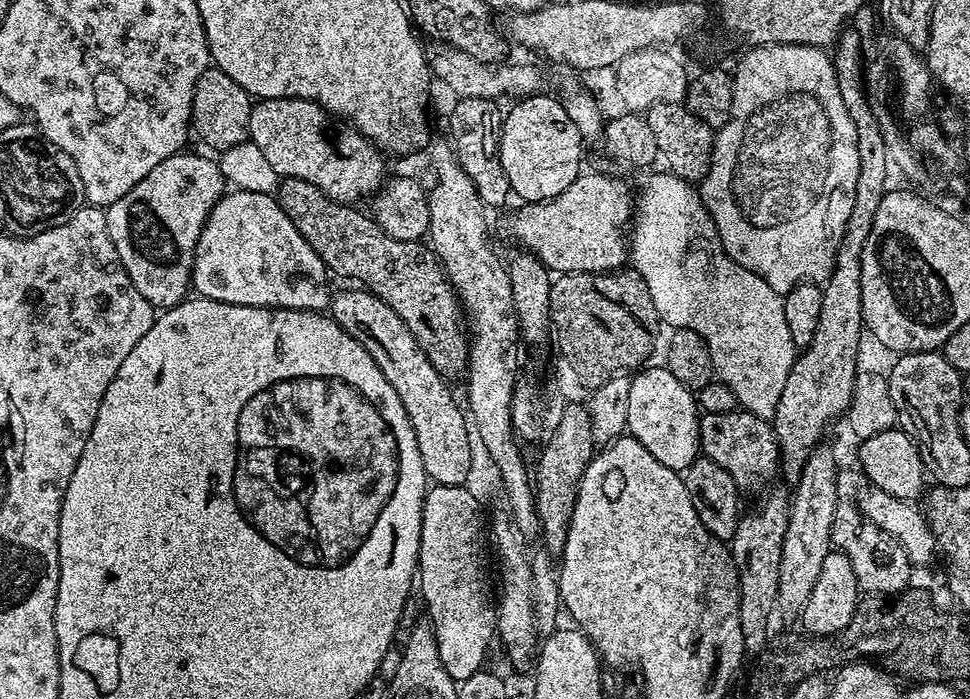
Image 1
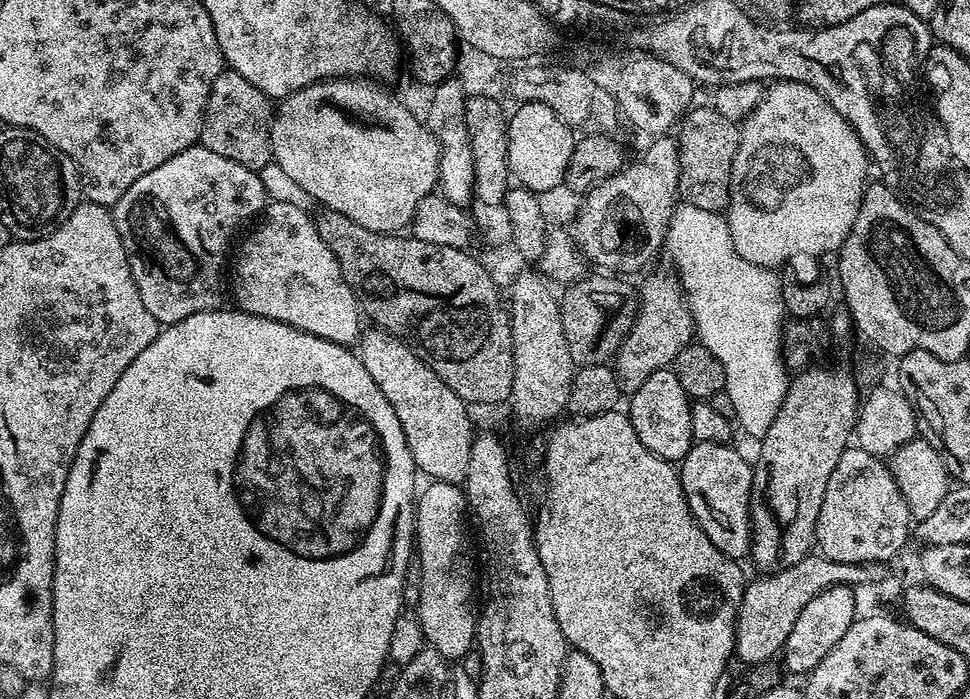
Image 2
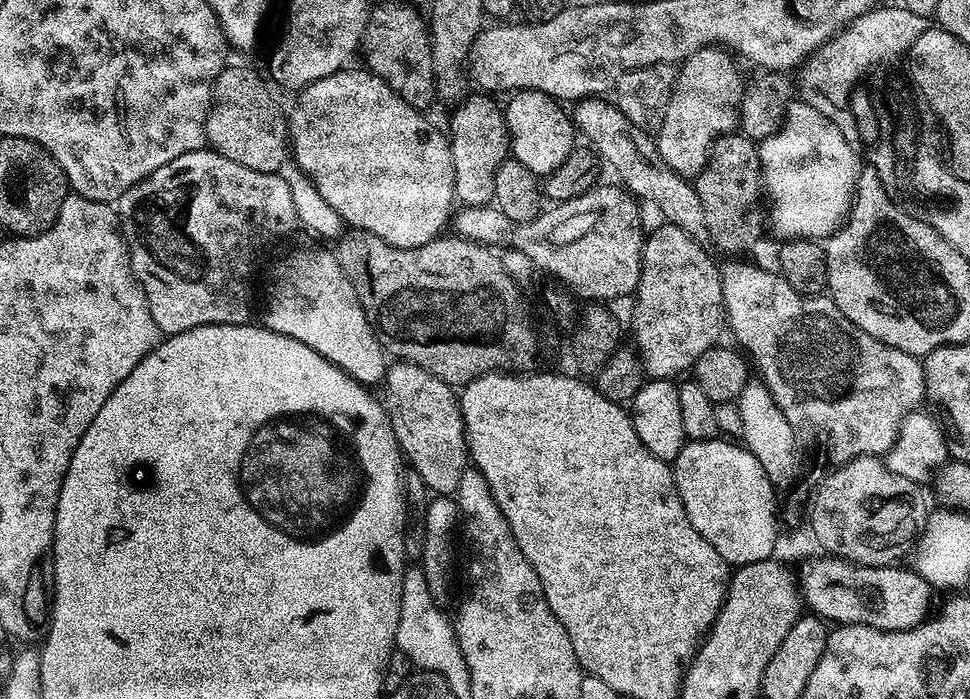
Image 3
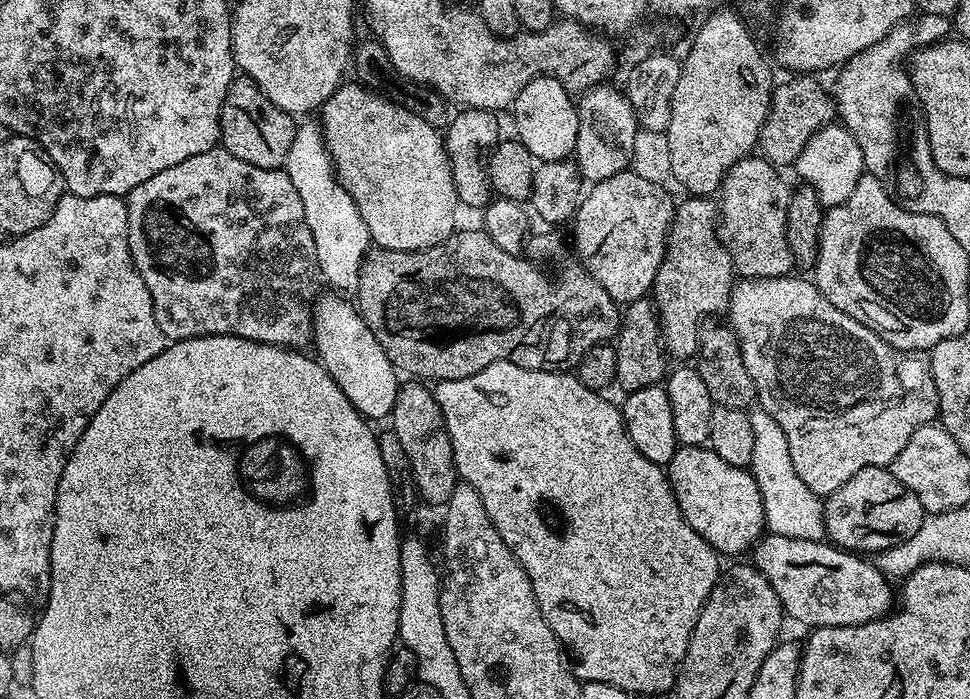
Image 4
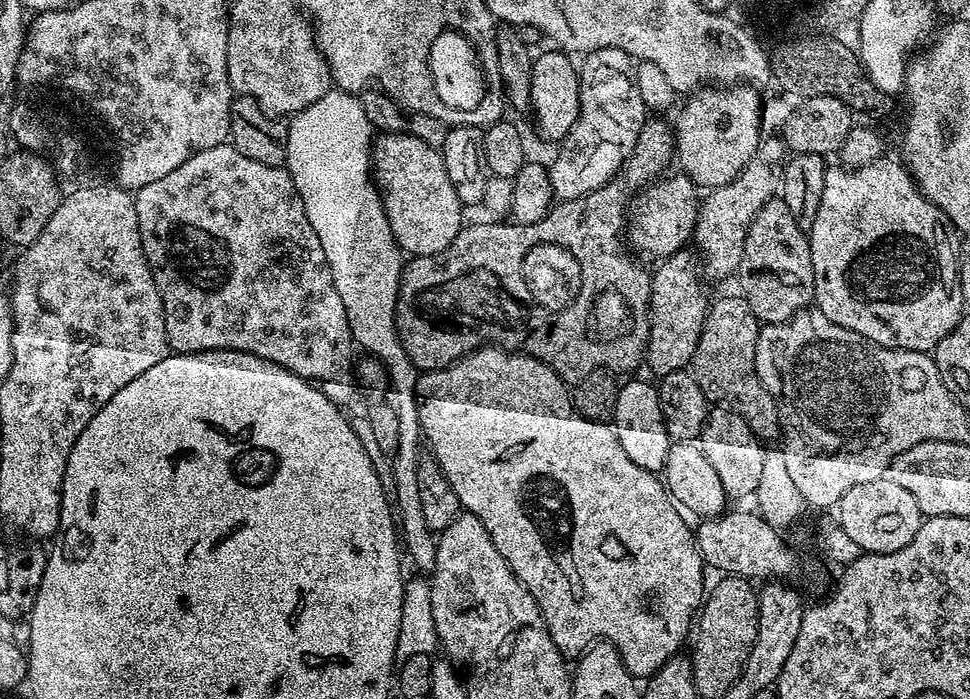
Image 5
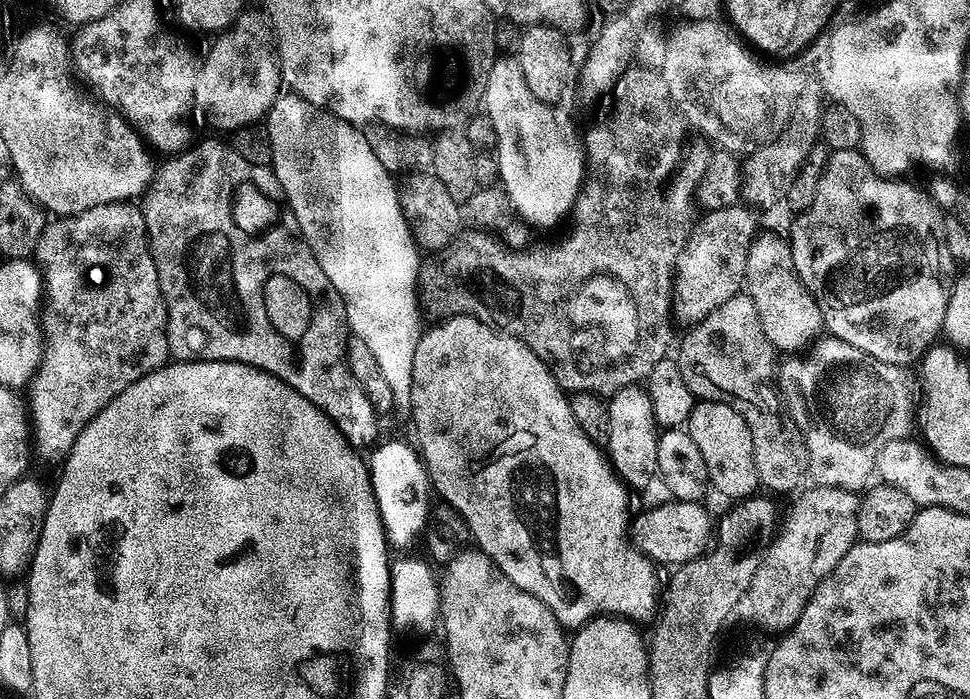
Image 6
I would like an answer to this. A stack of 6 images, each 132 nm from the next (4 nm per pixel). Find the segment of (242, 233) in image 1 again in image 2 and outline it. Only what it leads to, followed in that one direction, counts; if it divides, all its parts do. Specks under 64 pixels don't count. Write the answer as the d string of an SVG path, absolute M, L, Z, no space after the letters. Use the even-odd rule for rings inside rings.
M274 200L267 205L266 215L255 225L257 228L245 238L240 253L237 256L235 253L234 256L236 273L233 276L231 273L230 284L232 280L232 292L236 295L235 307L241 312L286 322L298 330L306 330L306 334L333 340L335 344L355 345L362 331L362 308L358 303L357 293L353 292L346 282L338 266L338 258L334 258L330 246L322 242L322 234L318 234L315 219L308 215L305 209L290 202Z

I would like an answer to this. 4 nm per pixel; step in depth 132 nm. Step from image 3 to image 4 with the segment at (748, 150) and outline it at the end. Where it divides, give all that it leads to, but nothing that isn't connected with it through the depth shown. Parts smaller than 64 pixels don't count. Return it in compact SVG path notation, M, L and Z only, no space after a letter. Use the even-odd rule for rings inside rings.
M746 156L724 175L718 189L720 241L730 254L733 269L744 278L778 278L793 271L793 252L787 242L790 187L776 172L777 165L768 163L763 156Z

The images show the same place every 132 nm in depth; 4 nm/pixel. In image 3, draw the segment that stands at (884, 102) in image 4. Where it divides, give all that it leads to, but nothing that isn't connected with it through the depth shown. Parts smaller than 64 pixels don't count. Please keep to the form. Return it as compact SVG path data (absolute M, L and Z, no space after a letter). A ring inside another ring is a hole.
M876 6L862 13L854 23L840 29L831 40L826 41L804 61L798 72L798 88L799 91L800 88L804 91L803 103L814 106L814 110L830 118L830 122L842 130L846 142L855 145L857 141L854 138L852 116L846 110L848 89L852 87L852 81L856 80L860 72L864 72L864 68L868 68L868 64L872 64L872 60L880 60L880 56L891 52L907 53L919 35L929 27L929 21L925 17L914 14L903 6Z

